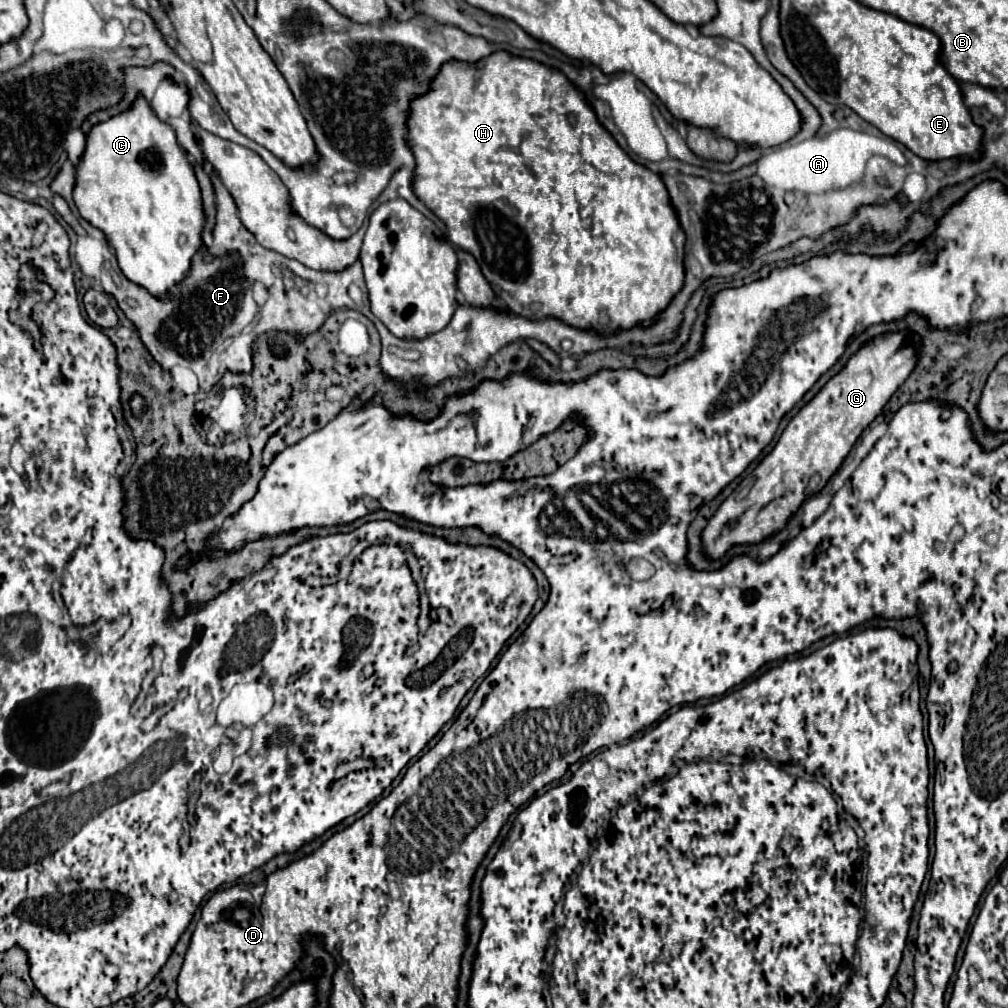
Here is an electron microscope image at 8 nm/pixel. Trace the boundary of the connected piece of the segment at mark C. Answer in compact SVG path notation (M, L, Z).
M136 97L126 111L90 129L84 153L76 167L72 195L80 215L106 235L108 243L114 247L122 273L130 281L142 285L156 297L166 297L168 289L188 275L186 269L190 269L190 261L202 239L204 213L200 187L192 165L176 141L174 129L156 117L144 97Z

